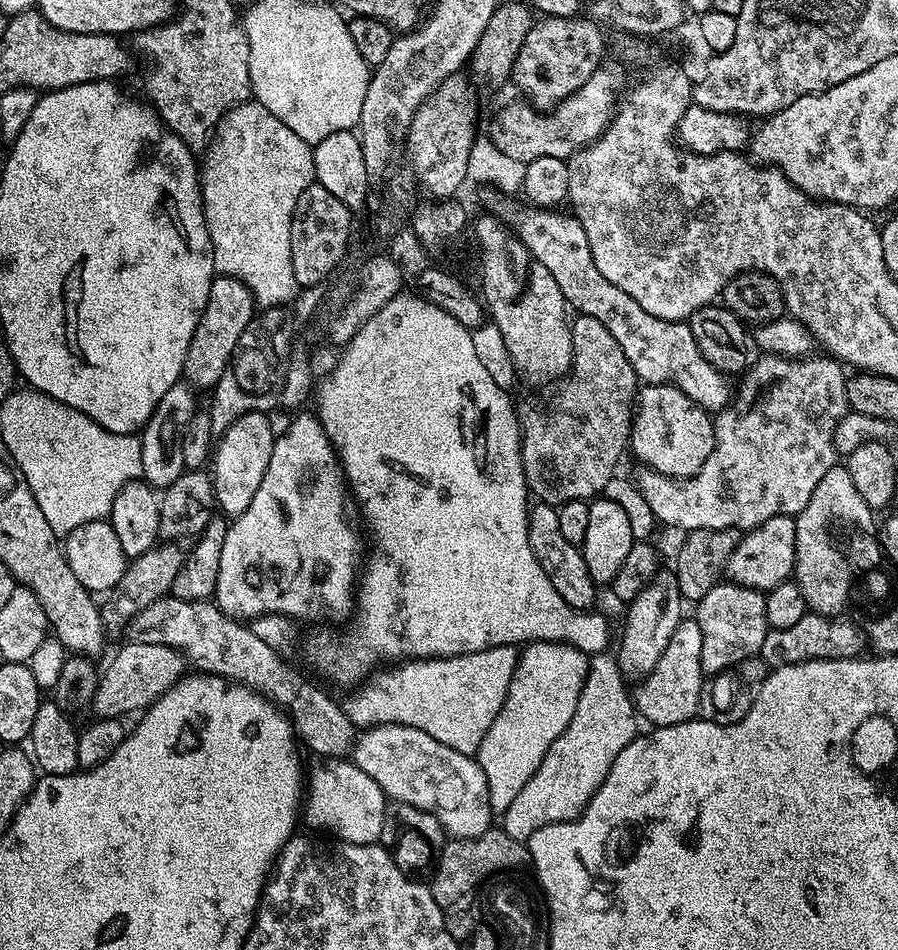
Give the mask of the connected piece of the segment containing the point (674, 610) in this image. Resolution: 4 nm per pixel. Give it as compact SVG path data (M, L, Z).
M661 570L627 605L628 617L624 620L624 633L620 636L620 652L618 659L623 677L636 682L649 676L658 666L658 658L662 658L662 650L670 646L670 638L674 638L674 630L678 630L680 621L685 619L685 601L678 590L678 582L671 571Z

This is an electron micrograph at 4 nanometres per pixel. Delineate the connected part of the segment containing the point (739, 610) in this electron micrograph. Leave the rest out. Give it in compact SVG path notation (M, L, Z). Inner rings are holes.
M718 582L701 600L695 601L694 619L702 632L700 661L705 677L717 676L719 672L734 668L744 660L751 660L759 653L769 632L764 597L765 593L741 584Z

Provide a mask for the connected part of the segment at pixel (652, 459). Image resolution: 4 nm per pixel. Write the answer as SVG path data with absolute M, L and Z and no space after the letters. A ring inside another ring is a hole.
M644 384L639 389L634 405L632 431L630 433L630 452L641 460L645 469L671 478L696 476L698 470L710 458L710 450L716 445L717 429L712 429L713 417L699 408L690 398L682 394L673 384Z

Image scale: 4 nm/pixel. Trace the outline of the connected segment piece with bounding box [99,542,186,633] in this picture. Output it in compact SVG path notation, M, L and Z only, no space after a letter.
M166 542L149 550L146 554L129 559L128 569L118 578L118 582L112 591L103 597L99 605L100 617L105 629L109 633L127 629L128 623L146 606L158 602L163 596L172 591L172 583L178 574L178 570L184 565L185 549L176 542Z

